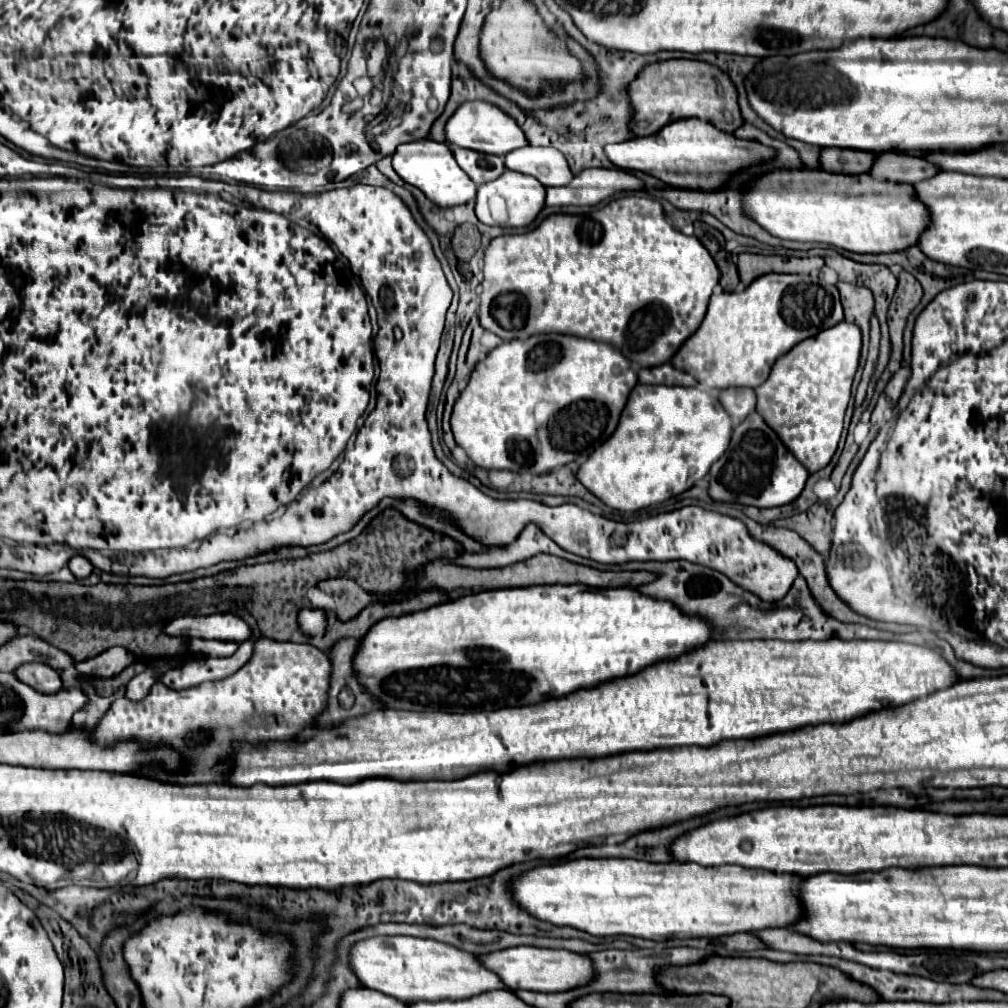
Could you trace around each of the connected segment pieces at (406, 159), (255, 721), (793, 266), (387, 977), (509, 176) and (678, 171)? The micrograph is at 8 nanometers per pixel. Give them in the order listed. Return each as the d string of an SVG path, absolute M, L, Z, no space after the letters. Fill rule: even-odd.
M431 139L403 143L393 153L393 169L405 183L415 185L427 195L427 199L441 207L455 207L475 199L475 183L457 165L451 149L445 143L437 143Z
M259 637L255 641L255 653L247 665L243 665L237 673L227 679L201 683L197 687L189 687L183 691L175 691L165 687L163 683L155 683L147 697L141 701L133 701L127 697L117 699L109 711L97 721L91 741L103 747L111 747L115 743L133 741L139 743L143 751L149 751L155 745L171 747L183 761L183 767L177 771L167 771L159 761L151 761L133 771L141 777L151 777L159 781L175 781L175 783L225 783L227 775L233 769L233 755L237 743L261 745L271 741L293 741L303 729L311 727L315 719L327 709L329 699L329 681L331 681L331 659L327 653L319 651L307 643L279 643L273 639Z
M741 253L737 267L739 267L739 277L743 285L749 285L761 275L767 273L809 273L815 267L821 267L823 261L819 263L817 257L779 257L779 255L755 255L755 253Z
M369 937L357 941L349 951L349 967L363 987L381 991L399 1001L411 1003L419 999L467 999L491 989L503 989L499 977L481 967L475 955L455 949L453 945L435 939L419 937Z
M505 171L497 177L497 181L489 181L477 187L477 201L475 201L475 215L485 225L499 225L499 227L527 227L537 213L545 205L545 187L529 175Z
M679 119L667 123L659 133L651 137L633 137L623 143L607 145L605 149L609 161L625 171L643 171L661 179L667 185L681 189L701 189L713 191L723 185L723 181L745 165L751 165L773 155L771 149L757 141L743 141L729 133L715 129L711 123L699 119Z

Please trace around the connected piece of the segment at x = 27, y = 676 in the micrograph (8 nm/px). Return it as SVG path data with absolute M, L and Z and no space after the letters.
M25 663L21 665L15 675L27 683L29 687L33 687L35 691L39 693L45 693L45 695L51 695L51 693L57 693L63 689L63 683L59 679L59 673L43 663Z

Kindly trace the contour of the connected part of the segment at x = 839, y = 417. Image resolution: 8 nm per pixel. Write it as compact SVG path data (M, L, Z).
M841 321L839 325L825 329L823 333L809 337L807 341L801 341L799 345L795 345L795 349L791 349L791 353L779 357L779 361L775 361L771 369L769 379L755 389L757 413L763 413L763 419L773 425L775 433L781 437L787 449L799 459L799 463L807 467L809 473L823 469L837 451L837 443L843 431L843 417L851 401L853 379L859 367L859 357L861 357L861 329L857 325Z

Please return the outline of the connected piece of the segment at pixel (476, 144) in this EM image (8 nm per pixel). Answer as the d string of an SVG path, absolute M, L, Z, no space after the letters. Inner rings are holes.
M487 101L461 103L445 123L445 139L449 145L467 147L467 149L473 149L479 153L489 153L489 155L499 155L499 157L505 157L513 149L527 145L527 139L525 139L523 131L519 129L519 125L515 123L515 119Z

